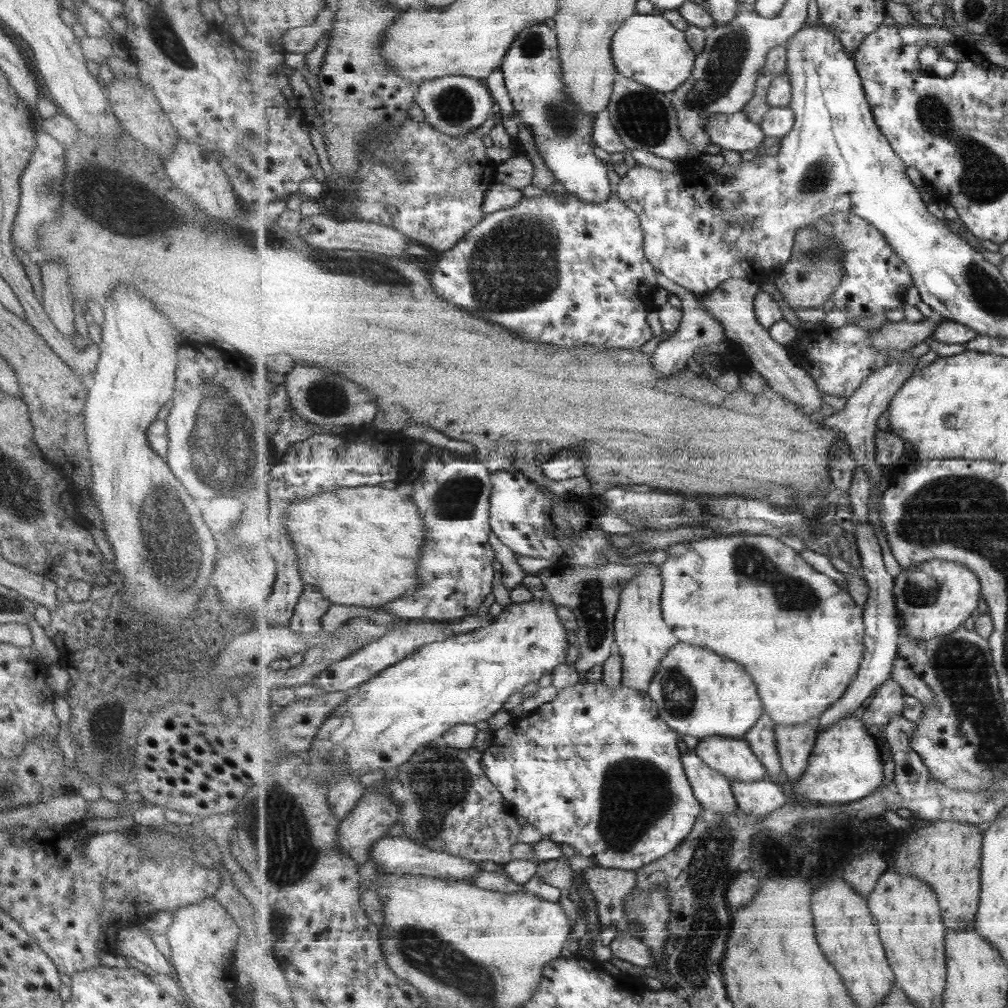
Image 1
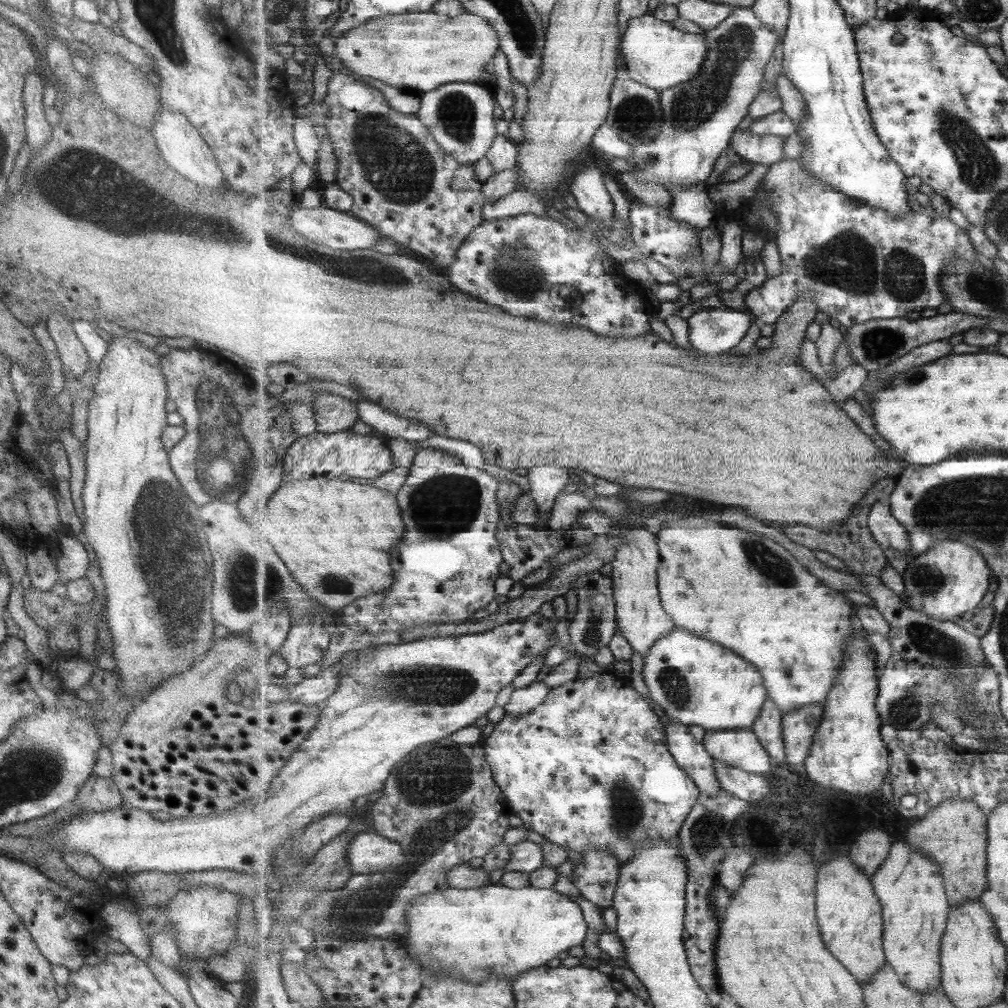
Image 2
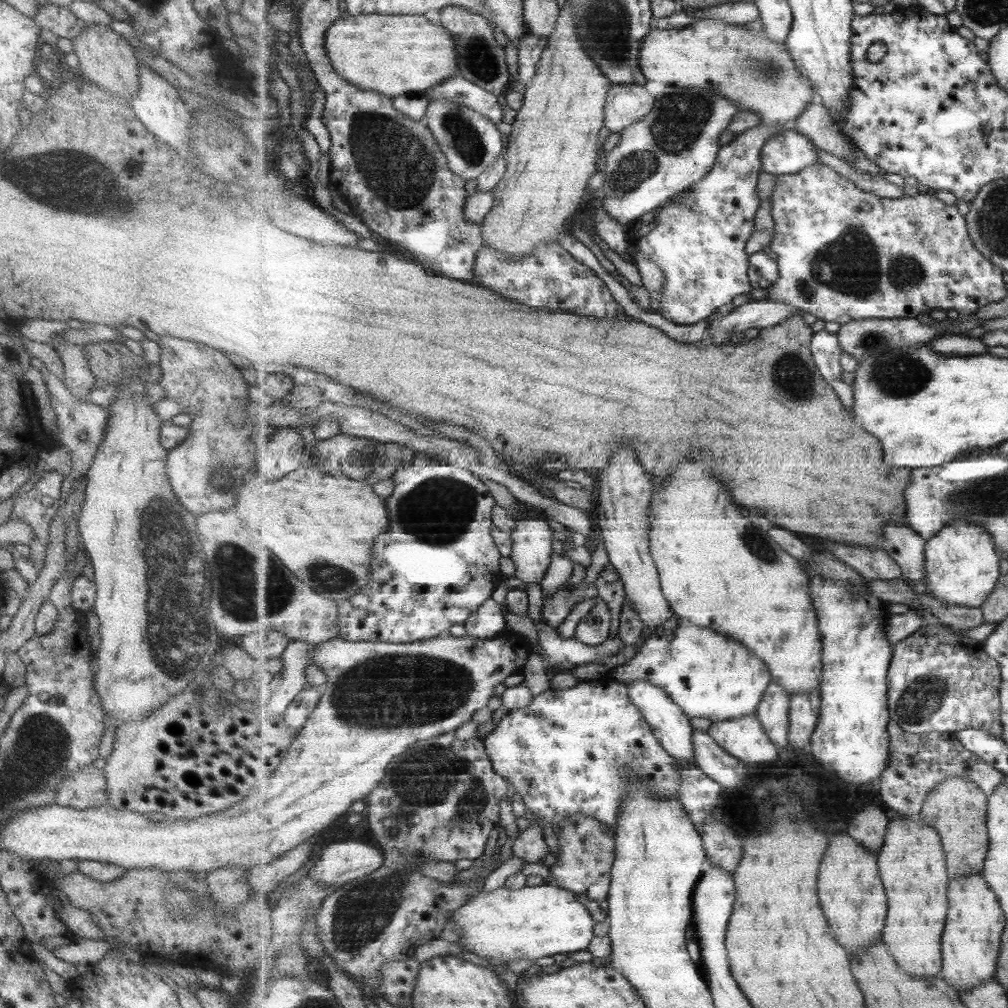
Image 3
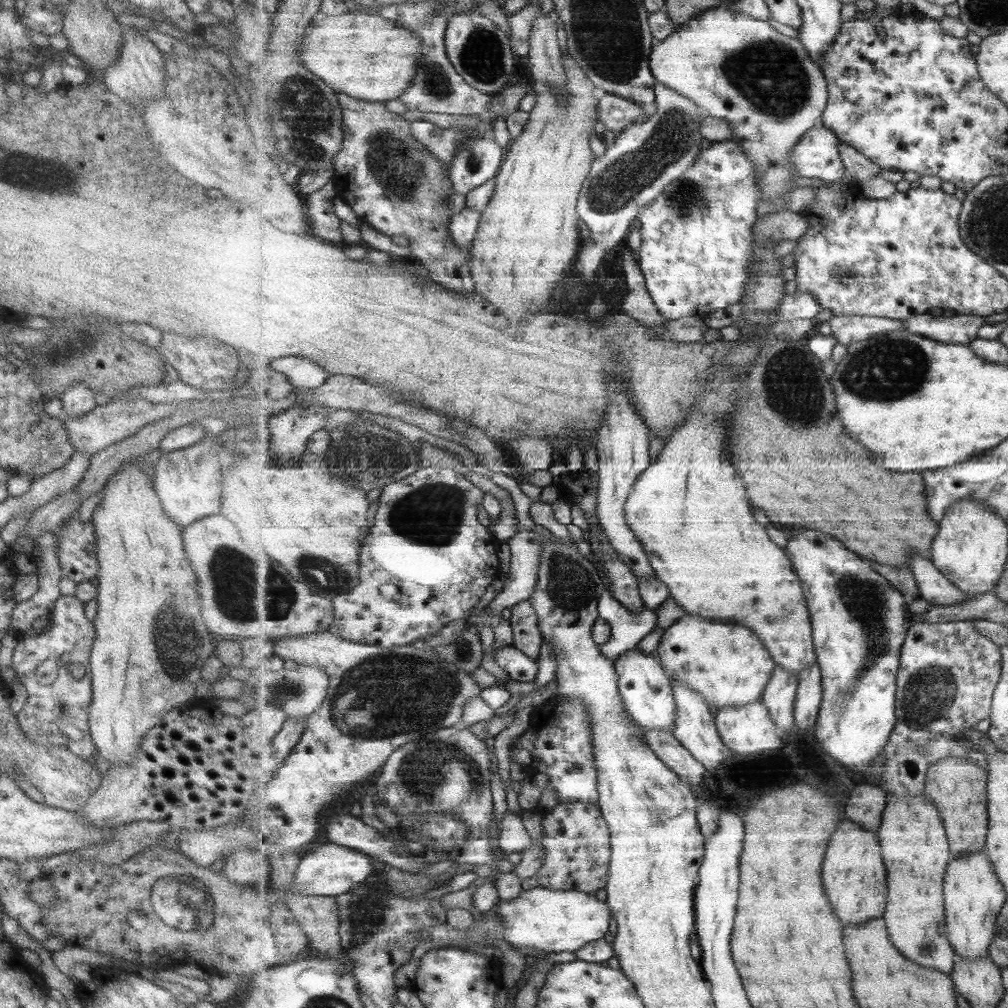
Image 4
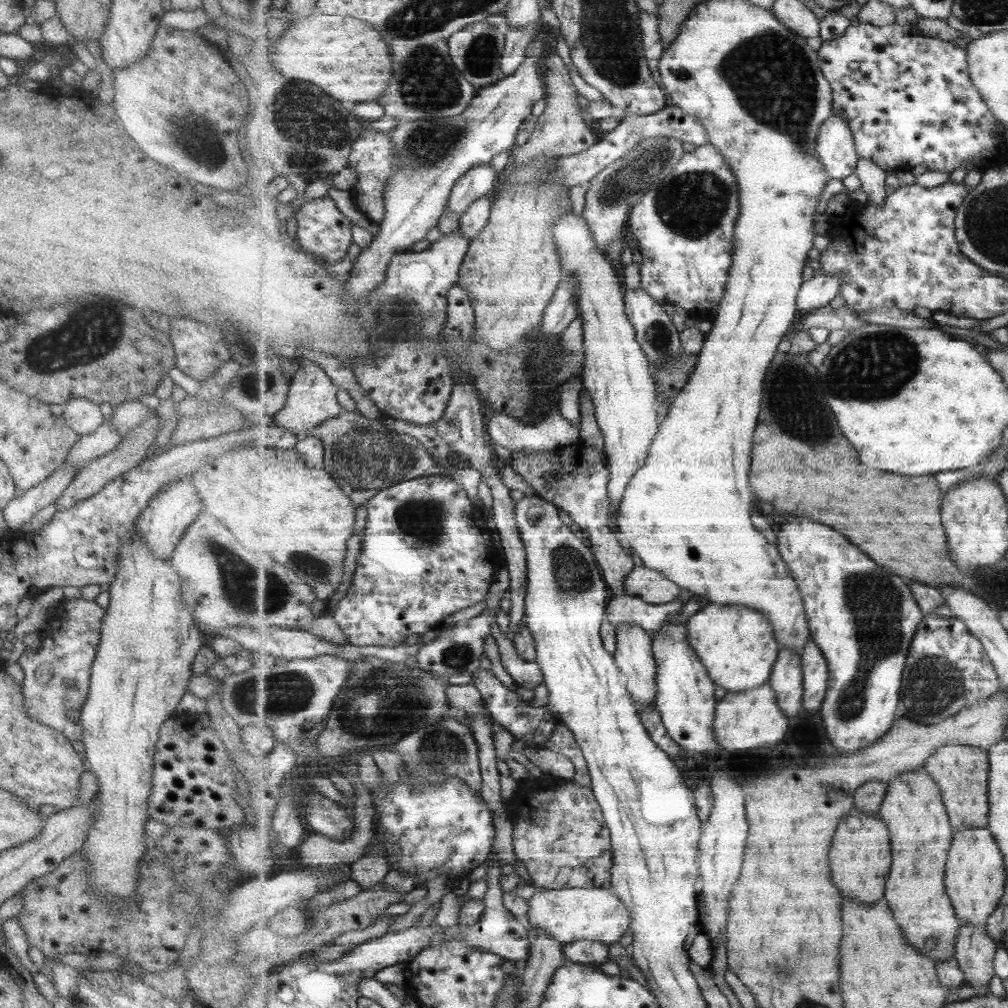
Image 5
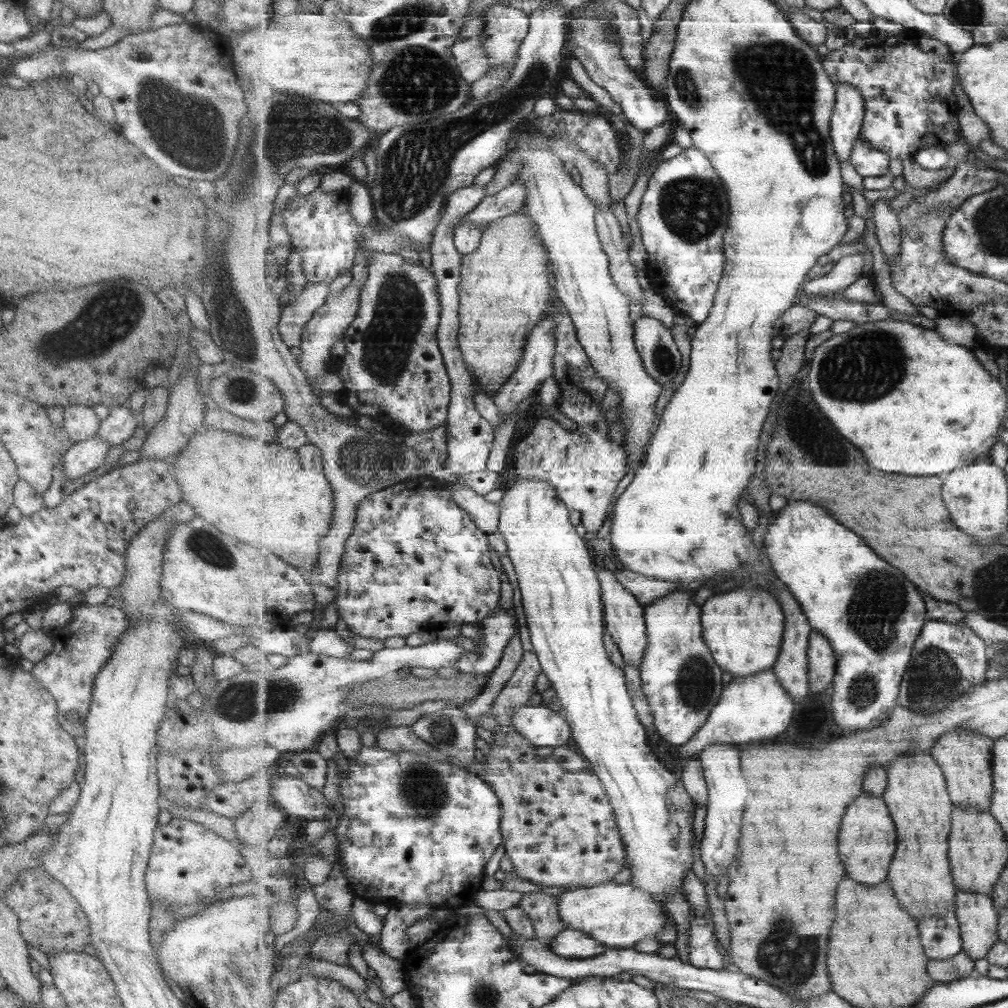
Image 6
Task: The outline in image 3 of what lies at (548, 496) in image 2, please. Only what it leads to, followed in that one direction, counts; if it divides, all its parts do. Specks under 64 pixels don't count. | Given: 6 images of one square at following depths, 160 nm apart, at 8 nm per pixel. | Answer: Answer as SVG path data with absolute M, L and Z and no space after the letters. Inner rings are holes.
M532 508L523 514L510 536L513 542L510 558L516 565L514 574L522 587L541 582L551 564L553 554L553 528L549 526L547 512Z

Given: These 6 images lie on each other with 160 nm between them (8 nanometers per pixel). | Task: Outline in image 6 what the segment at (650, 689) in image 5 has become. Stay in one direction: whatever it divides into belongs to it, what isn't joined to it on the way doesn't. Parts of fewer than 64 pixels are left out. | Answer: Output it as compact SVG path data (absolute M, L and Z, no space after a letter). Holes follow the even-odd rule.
M596 566L596 568L597 578L599 578L604 592L603 604L606 628L623 653L625 664L641 669L649 644L645 606L641 605L641 602L637 601L637 597L629 592L625 585L621 584L621 581L617 579L617 574L611 572L611 570L605 570L601 566Z

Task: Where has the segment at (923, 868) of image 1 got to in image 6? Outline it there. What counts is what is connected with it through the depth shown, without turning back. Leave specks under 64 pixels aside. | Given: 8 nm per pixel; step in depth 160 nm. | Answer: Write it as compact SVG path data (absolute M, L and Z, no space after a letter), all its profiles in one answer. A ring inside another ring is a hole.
M954 730L942 736L932 748L932 755L948 781L953 804L959 808L979 808L991 811L992 798L996 788L993 778L993 749L995 740L974 730Z

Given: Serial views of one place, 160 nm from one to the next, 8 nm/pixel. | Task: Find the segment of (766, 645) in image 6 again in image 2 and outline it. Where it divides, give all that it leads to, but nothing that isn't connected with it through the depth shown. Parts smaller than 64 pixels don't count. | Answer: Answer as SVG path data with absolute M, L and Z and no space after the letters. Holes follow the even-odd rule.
M678 626L671 634L655 643L644 662L641 675L650 698L662 708L667 717L689 727L695 724L703 726L707 731L752 728L769 699L764 677L755 664L725 648L723 644L705 640L704 637L695 636Z

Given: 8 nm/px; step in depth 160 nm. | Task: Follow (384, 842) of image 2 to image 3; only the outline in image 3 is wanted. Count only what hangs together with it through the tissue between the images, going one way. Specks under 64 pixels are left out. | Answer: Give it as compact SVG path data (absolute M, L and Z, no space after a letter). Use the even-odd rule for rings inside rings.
M353 839L350 841L335 842L319 852L318 859L308 865L303 875L308 873L307 877L321 881L326 887L335 887L338 889L350 880L367 876L367 874L379 870L385 864L385 859L386 855L377 846L373 846L369 842Z

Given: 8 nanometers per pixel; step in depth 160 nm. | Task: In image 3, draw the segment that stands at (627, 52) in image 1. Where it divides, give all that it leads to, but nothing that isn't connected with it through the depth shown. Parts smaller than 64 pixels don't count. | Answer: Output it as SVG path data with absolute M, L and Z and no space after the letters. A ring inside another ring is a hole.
M698 20L689 27L671 30L653 28L643 38L640 48L640 66L649 80L659 80L668 86L683 89L699 88L699 90L713 90L727 100L738 104L741 112L753 111L761 115L761 125L767 128L777 127L777 132L787 130L796 122L799 115L813 103L817 93L813 91L811 80L801 76L797 64L789 55L786 44L778 44L765 32L750 32L744 25L727 24L723 20Z

